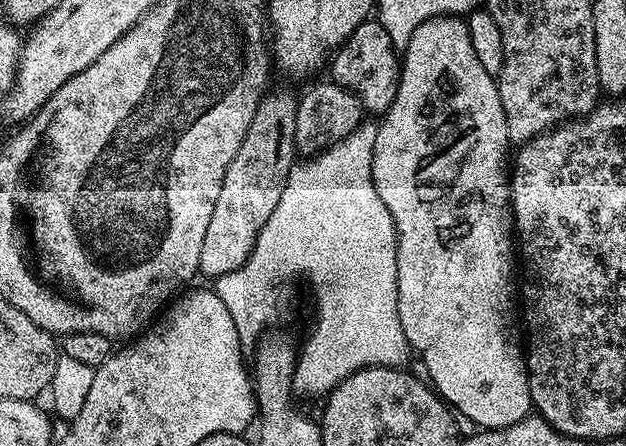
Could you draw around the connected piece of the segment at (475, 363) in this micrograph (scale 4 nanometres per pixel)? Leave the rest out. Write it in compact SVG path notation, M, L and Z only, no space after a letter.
M436 16L427 22L423 22L423 26L416 28L411 34L411 42L407 42L407 46L403 49L403 59L401 65L401 81L398 86L398 92L395 94L394 101L391 102L389 109L380 117L377 124L377 133L375 134L375 146L373 147L373 185L379 194L379 198L383 198L383 206L387 206L391 218L395 222L395 230L397 231L397 305L399 306L399 322L403 326L403 334L407 334L409 339L409 347L414 353L421 355L421 360L425 363L424 375L427 377L428 383L432 385L438 396L453 409L454 413L466 416L471 423L477 424L478 429L488 430L491 428L506 428L515 422L519 422L523 417L530 415L533 408L533 399L531 398L531 390L529 389L529 366L527 363L527 352L523 347L523 336L519 331L519 312L513 309L513 296L515 300L515 280L513 284L513 256L515 260L515 225L513 223L513 202L511 199L511 176L507 171L507 161L511 156L511 141L509 138L509 127L507 126L507 114L503 114L503 102L499 98L499 90L494 76L487 74L487 70L483 70L482 64L479 62L475 50L471 47L471 34L469 33L469 25L461 16Z

